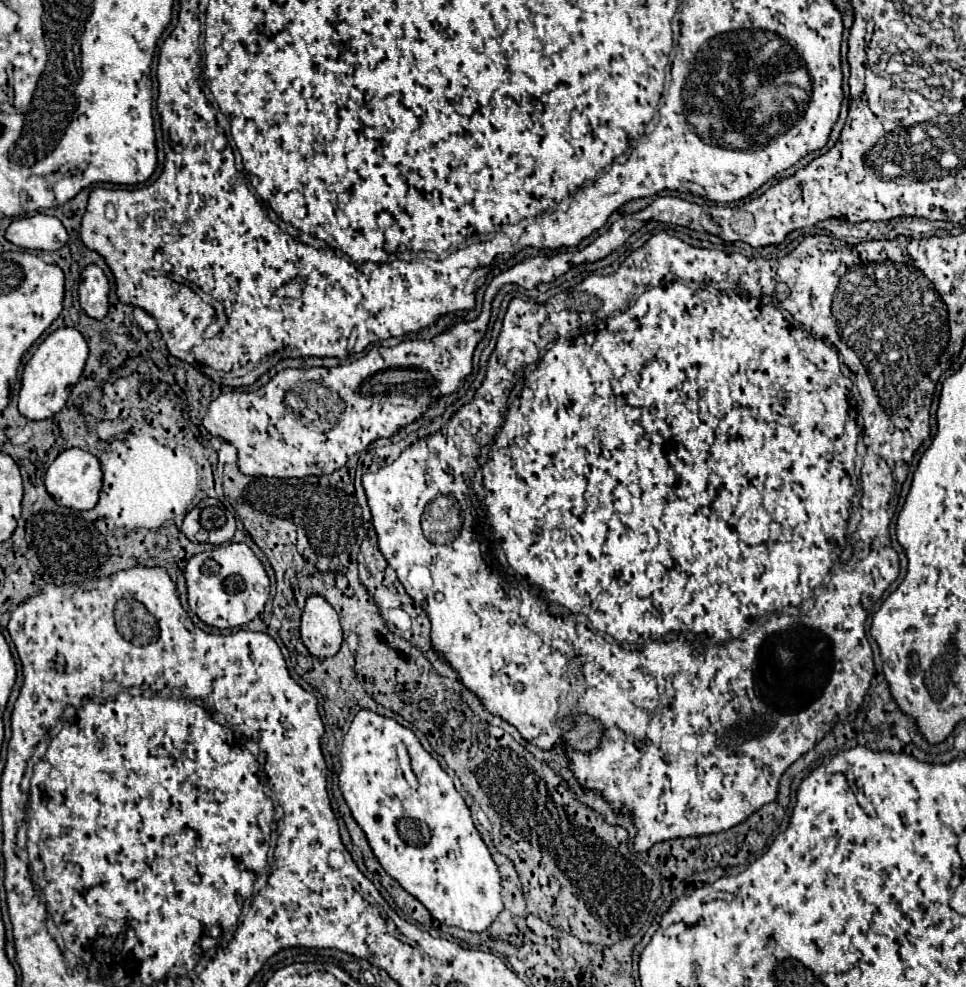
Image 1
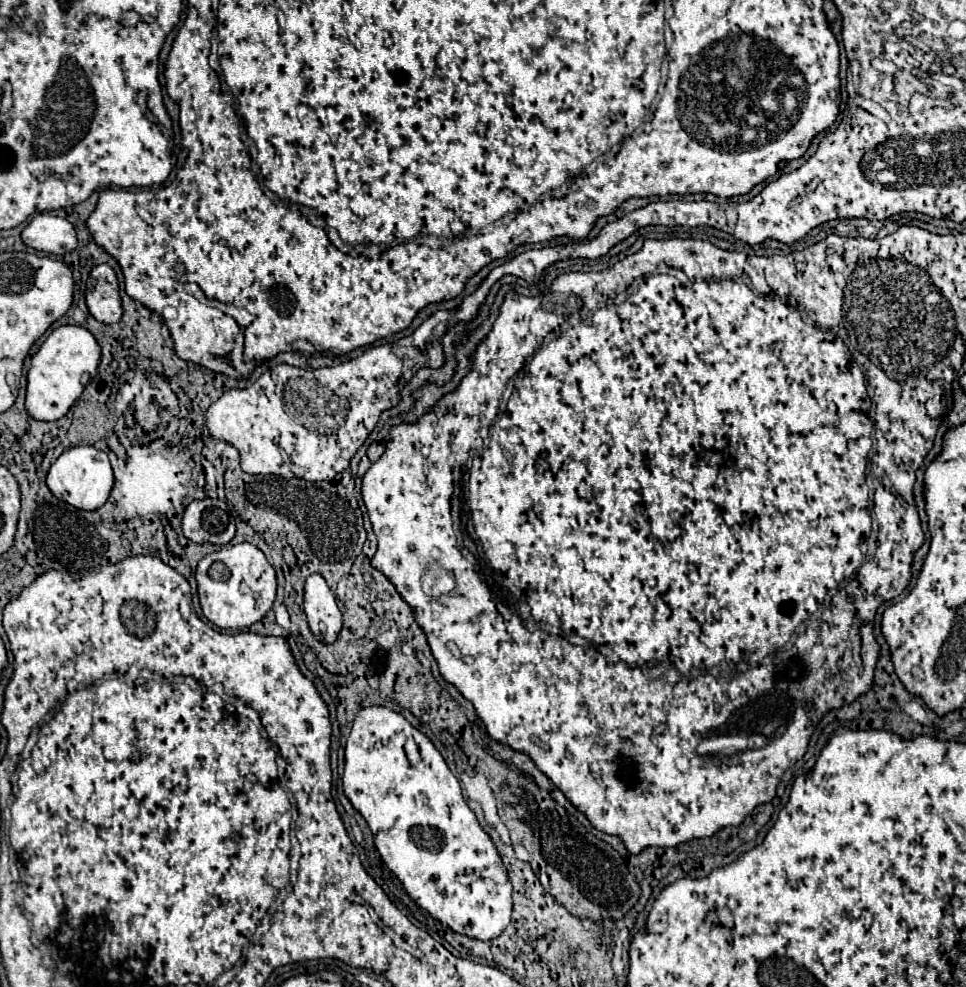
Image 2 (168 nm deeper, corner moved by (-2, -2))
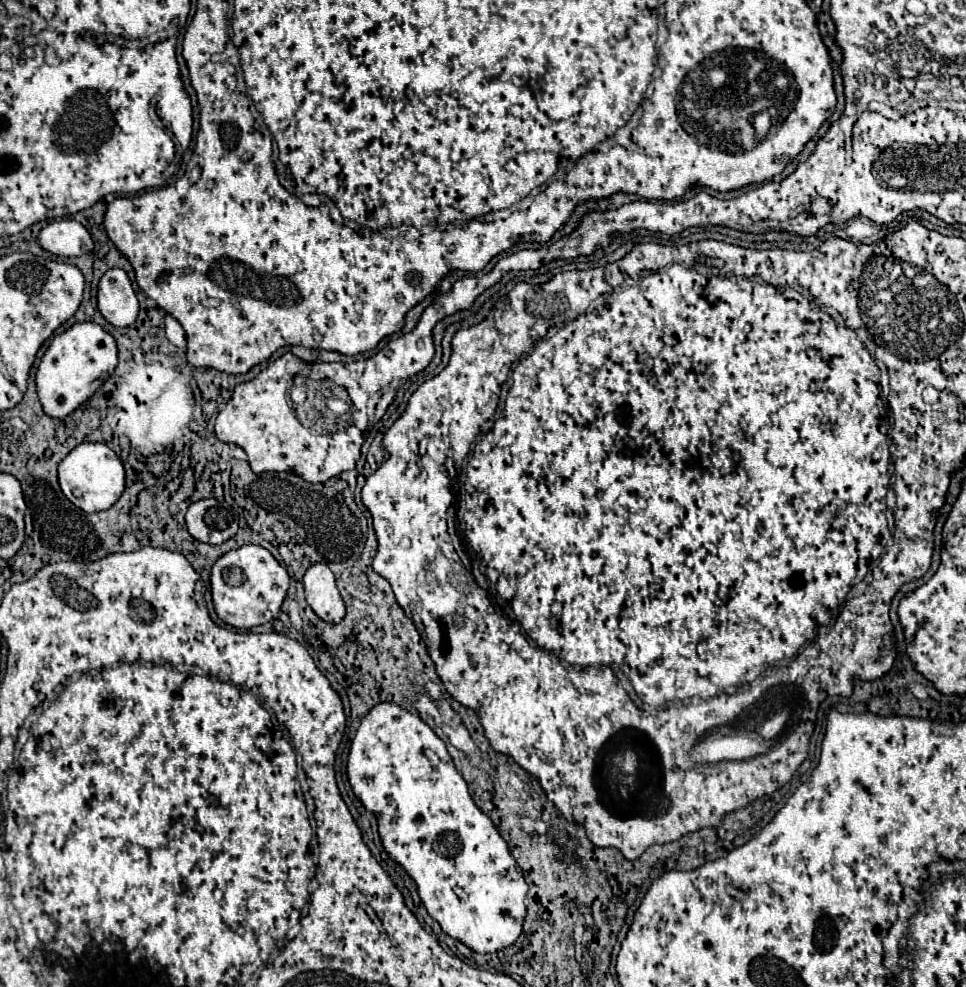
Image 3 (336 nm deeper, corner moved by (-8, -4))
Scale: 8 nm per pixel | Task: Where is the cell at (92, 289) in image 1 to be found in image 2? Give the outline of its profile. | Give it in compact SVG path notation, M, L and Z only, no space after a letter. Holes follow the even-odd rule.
M96 265L90 277L94 279L94 289L86 293L90 315L100 323L118 323L122 317L122 303L116 273L108 265Z

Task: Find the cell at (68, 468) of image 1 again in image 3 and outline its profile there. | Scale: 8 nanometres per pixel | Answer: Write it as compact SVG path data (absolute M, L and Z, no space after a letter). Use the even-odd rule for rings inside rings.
M80 443L58 465L60 487L68 501L86 513L110 509L124 491L124 467L120 457L106 443Z

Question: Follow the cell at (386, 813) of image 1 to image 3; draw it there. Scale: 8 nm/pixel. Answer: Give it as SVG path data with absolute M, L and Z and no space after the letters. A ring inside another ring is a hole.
M378 703L362 719L356 737L352 739L346 771L354 795L378 817L378 833L384 849L416 881L418 895L428 909L428 915L440 923L442 931L476 953L494 953L514 945L526 917L524 899L528 885L492 819L472 801L468 785L454 767L442 739L418 715L396 703ZM426 749L440 757L438 765L428 761L424 755Z

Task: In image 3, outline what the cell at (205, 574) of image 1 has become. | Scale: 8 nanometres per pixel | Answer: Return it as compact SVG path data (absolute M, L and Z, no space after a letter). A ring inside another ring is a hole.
M242 545L240 549L228 551L212 565L210 581L216 615L236 629L250 629L272 621L280 613L290 579L288 571L268 549L260 545Z

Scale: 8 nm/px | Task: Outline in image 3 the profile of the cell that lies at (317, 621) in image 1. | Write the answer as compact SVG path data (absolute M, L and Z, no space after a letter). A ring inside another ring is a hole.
M314 563L304 575L306 601L312 611L326 623L340 623L344 619L344 601L334 581L334 573L326 563Z

